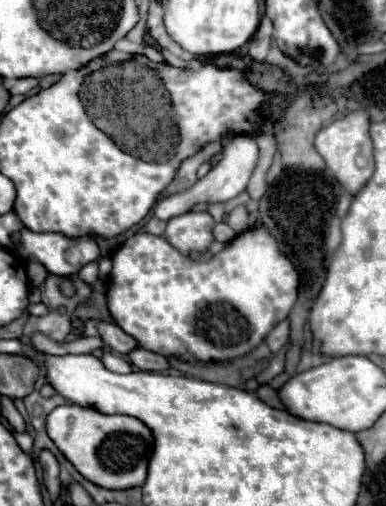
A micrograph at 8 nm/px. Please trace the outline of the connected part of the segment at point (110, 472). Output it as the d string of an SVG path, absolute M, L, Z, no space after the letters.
M66 403L48 415L46 429L66 459L92 483L106 489L130 489L144 485L148 461L154 451L154 437L140 419L128 415L104 415L94 407Z

